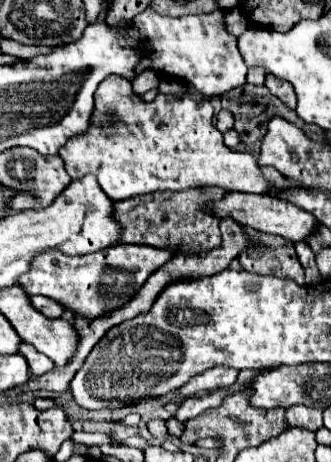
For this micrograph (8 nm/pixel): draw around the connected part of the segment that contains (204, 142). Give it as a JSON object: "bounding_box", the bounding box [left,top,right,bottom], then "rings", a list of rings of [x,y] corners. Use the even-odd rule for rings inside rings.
{"bounding_box":[60,76,300,202],"rings":[[[110,76],[98,86],[94,98],[96,106],[90,130],[84,136],[68,140],[68,144],[60,148],[60,156],[72,180],[94,174],[100,188],[114,202],[162,190],[178,192],[208,186],[250,194],[300,188],[298,182],[282,176],[276,168],[260,166],[252,154],[226,148],[222,134],[212,126],[212,104],[192,90],[182,96],[158,92],[156,100],[146,104],[132,92],[132,86],[126,80]],[[116,82],[124,86],[110,86]],[[192,126],[196,126],[196,136],[188,132]]]}

